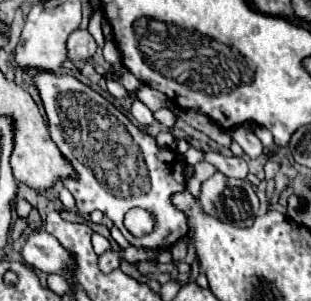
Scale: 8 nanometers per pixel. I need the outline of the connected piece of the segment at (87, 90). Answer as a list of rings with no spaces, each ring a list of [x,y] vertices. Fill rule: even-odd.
[[[27,69],[27,73],[33,75],[35,85],[39,89],[39,95],[43,99],[51,139],[57,143],[63,157],[69,159],[77,171],[77,179],[65,179],[63,185],[73,193],[79,213],[83,217],[89,217],[89,213],[93,213],[95,209],[101,211],[105,217],[109,217],[113,221],[113,225],[125,235],[125,239],[133,247],[141,247],[141,249],[149,249],[149,251],[171,249],[173,243],[179,241],[179,231],[181,231],[181,237],[185,237],[189,231],[185,213],[179,211],[171,203],[171,195],[185,191],[185,187],[187,187],[187,163],[185,163],[185,159],[181,161],[179,155],[169,147],[159,147],[157,141],[145,129],[137,129],[113,103],[109,103],[105,97],[101,97],[91,87],[83,85],[73,75],[61,73],[61,77],[59,77],[59,75],[53,75],[47,71],[35,71],[35,69]],[[129,207],[145,207],[145,209],[153,211],[157,223],[155,223],[155,229],[151,235],[133,237],[123,227],[123,215],[125,215],[125,211],[129,211]]]

